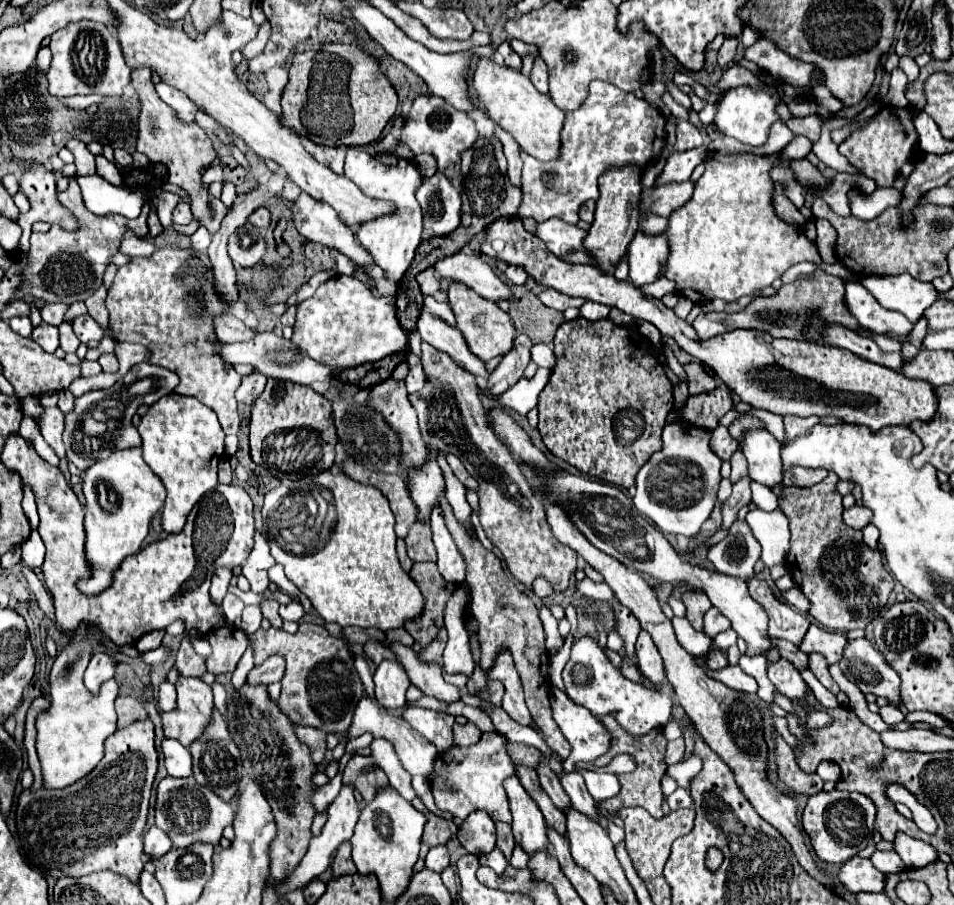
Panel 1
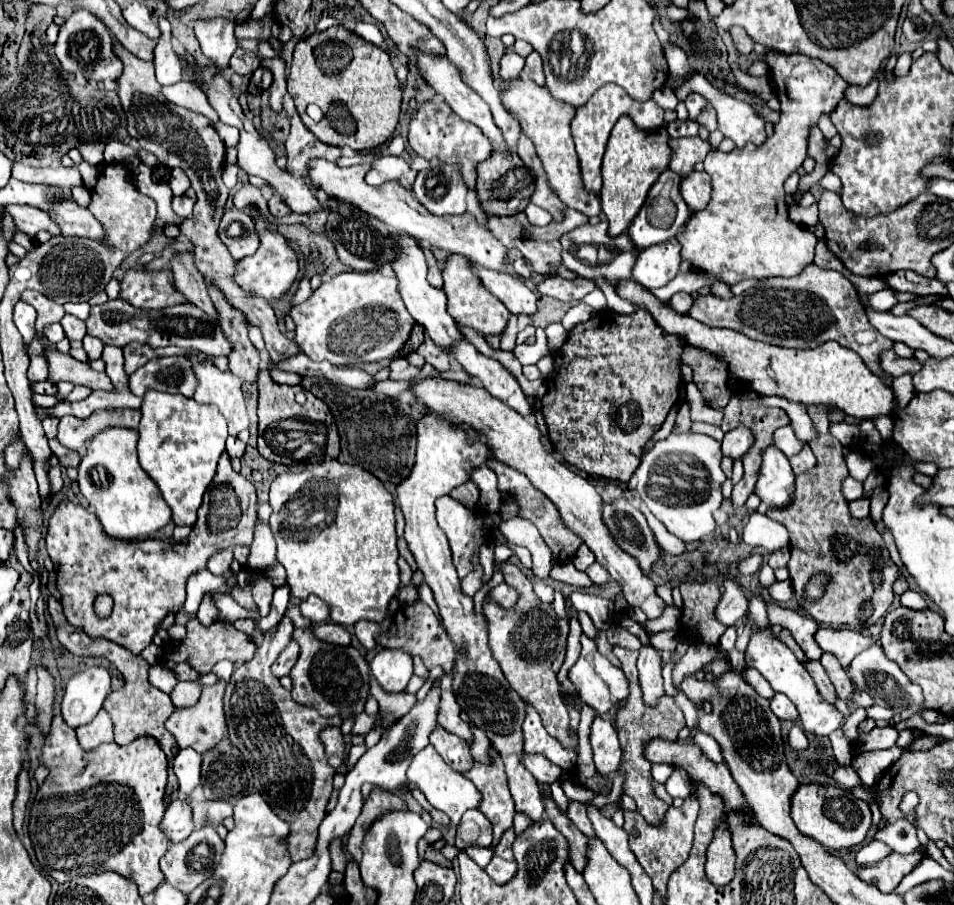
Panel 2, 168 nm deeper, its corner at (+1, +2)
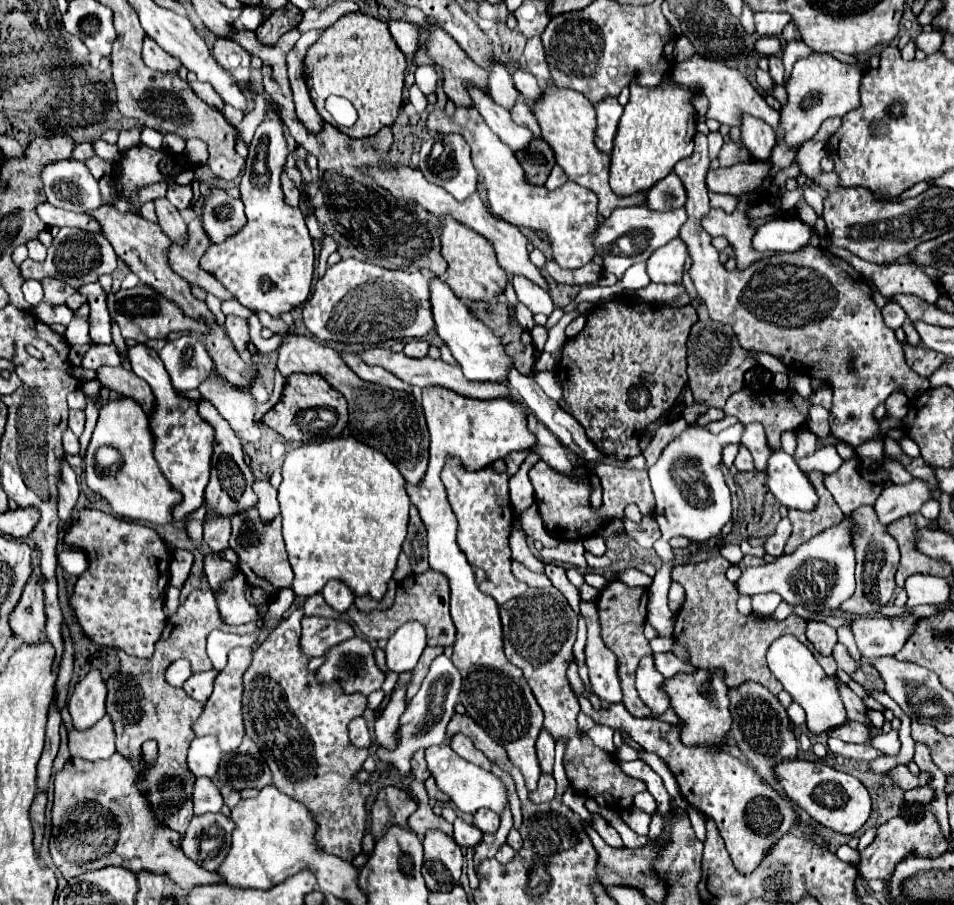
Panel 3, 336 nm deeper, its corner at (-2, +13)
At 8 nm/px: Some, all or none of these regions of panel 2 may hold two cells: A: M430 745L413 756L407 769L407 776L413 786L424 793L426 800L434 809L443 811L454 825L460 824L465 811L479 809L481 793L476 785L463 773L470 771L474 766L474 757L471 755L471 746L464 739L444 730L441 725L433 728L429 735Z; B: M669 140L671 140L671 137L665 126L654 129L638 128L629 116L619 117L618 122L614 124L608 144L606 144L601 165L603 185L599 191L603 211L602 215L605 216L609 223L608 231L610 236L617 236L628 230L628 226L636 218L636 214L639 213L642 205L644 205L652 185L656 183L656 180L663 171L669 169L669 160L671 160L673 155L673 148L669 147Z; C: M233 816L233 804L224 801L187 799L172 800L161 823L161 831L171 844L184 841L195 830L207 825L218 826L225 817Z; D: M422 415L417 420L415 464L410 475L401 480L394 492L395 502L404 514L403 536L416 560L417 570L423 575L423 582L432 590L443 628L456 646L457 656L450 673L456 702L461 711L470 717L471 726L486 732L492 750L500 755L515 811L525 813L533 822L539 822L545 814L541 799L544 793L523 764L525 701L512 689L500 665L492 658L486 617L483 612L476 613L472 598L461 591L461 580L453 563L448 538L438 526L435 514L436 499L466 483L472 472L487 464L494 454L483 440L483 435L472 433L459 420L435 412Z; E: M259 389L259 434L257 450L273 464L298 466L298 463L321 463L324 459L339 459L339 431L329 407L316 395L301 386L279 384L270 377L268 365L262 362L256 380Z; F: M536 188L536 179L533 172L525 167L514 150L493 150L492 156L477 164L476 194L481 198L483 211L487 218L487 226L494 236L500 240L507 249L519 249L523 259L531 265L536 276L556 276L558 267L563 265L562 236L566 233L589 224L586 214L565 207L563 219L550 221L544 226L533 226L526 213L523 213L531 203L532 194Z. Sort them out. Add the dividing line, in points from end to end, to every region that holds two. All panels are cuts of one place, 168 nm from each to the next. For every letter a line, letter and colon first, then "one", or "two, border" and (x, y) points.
A: two, border (431, 744), (446, 763), (462, 774)
B: one
C: two, border (186, 799), (191, 808), (195, 827)
D: one
E: one
F: two, border (522, 212), (518, 211), (508, 215), (487, 214)

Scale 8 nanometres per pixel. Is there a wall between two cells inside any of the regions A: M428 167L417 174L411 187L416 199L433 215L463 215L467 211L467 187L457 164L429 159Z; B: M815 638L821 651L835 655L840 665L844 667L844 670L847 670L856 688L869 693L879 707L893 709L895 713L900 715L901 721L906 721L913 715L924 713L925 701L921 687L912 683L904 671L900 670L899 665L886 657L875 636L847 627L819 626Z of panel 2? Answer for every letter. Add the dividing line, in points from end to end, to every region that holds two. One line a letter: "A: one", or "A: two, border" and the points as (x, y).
A: one
B: two, border (878, 644), (873, 643), (862, 650), (851, 661), (847, 669)

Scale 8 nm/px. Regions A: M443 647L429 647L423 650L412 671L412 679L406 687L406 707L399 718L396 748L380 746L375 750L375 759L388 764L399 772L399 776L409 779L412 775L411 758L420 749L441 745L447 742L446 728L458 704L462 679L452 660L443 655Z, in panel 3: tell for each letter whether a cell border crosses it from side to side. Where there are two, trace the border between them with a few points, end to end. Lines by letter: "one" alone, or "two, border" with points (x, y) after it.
A: two, border (442, 655), (439, 654), (430, 663), (428, 671), (418, 689), (407, 700)

